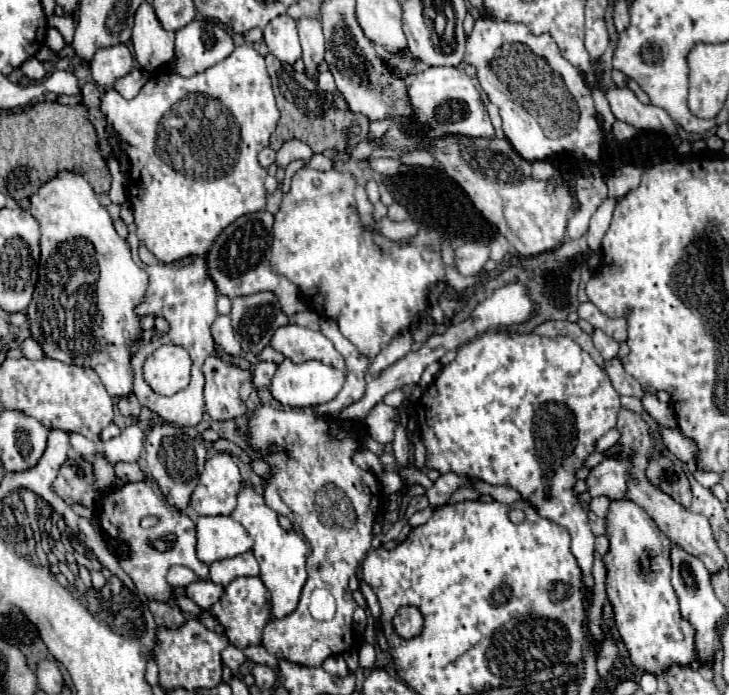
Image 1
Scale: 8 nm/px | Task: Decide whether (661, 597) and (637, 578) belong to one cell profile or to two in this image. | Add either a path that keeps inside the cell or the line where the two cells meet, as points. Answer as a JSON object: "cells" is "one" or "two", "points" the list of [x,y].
{"cells":"one","points":[[642,597]]}

